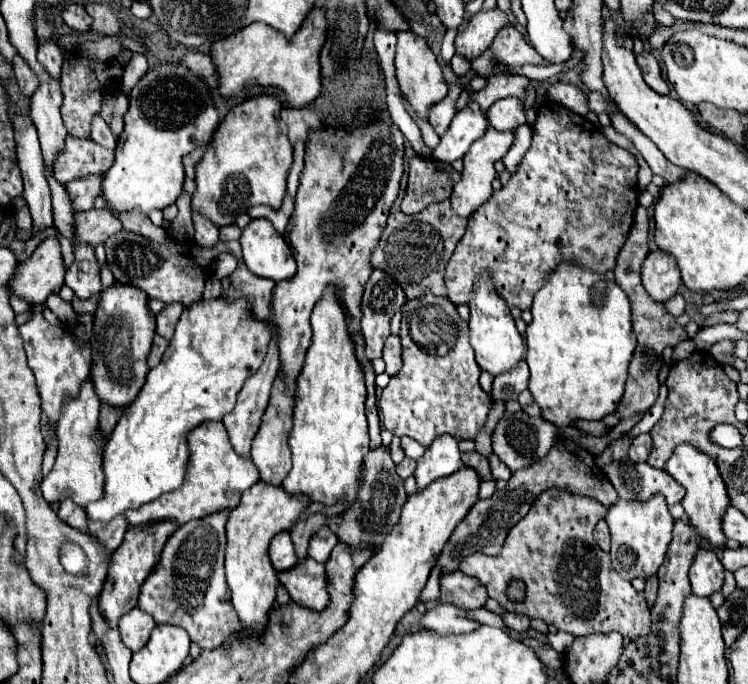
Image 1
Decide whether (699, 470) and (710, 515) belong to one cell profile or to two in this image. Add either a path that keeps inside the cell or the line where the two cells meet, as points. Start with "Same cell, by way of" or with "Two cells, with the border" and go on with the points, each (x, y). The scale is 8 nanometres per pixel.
Same cell, by way of (701, 493)

